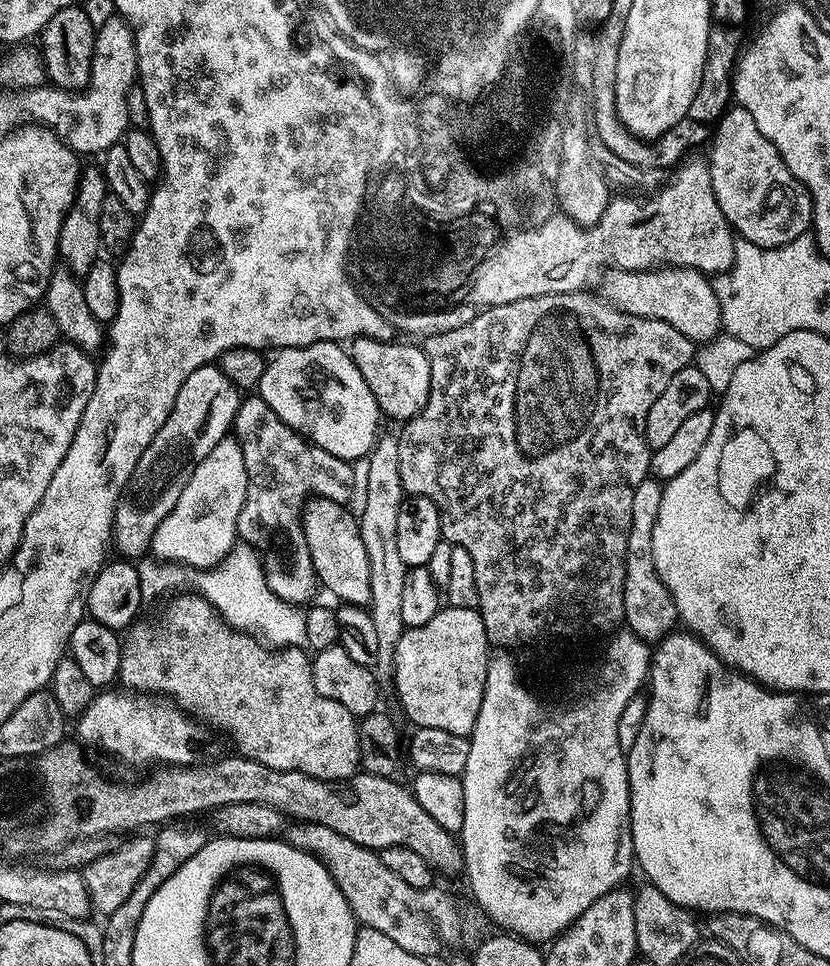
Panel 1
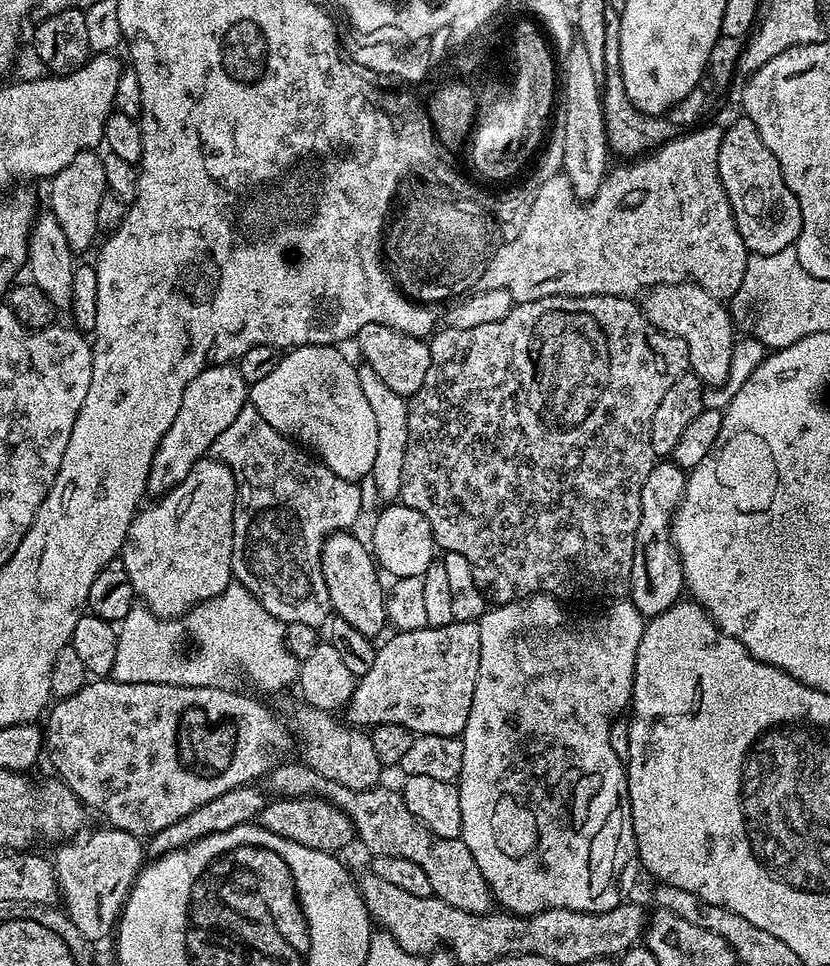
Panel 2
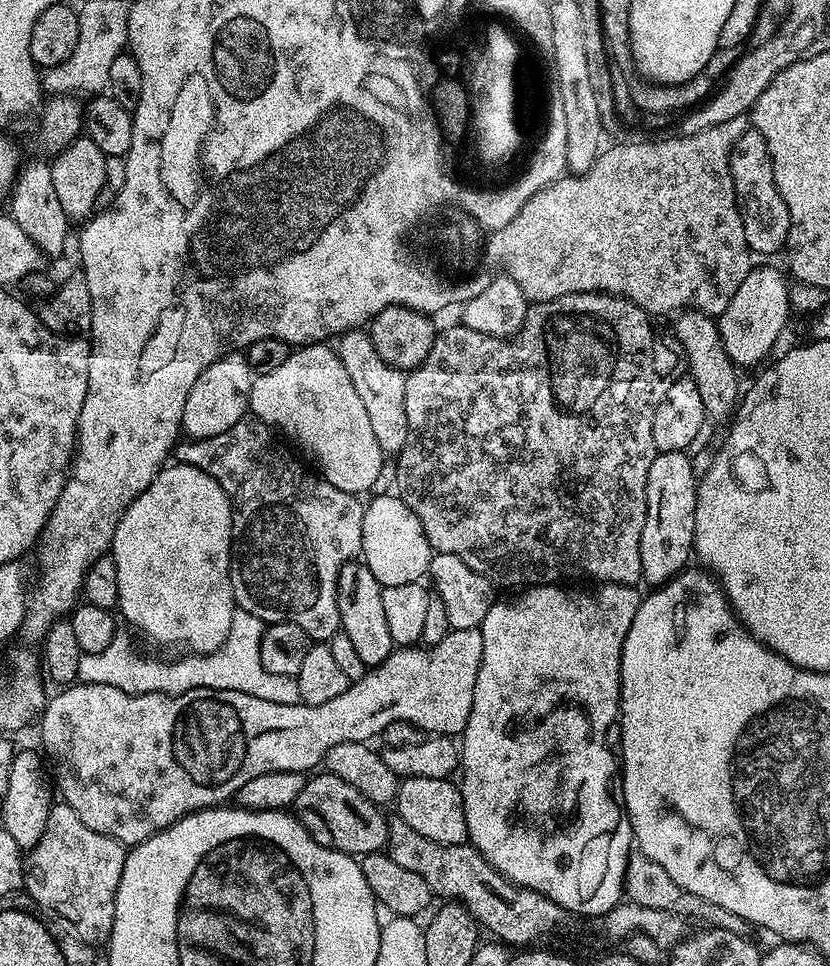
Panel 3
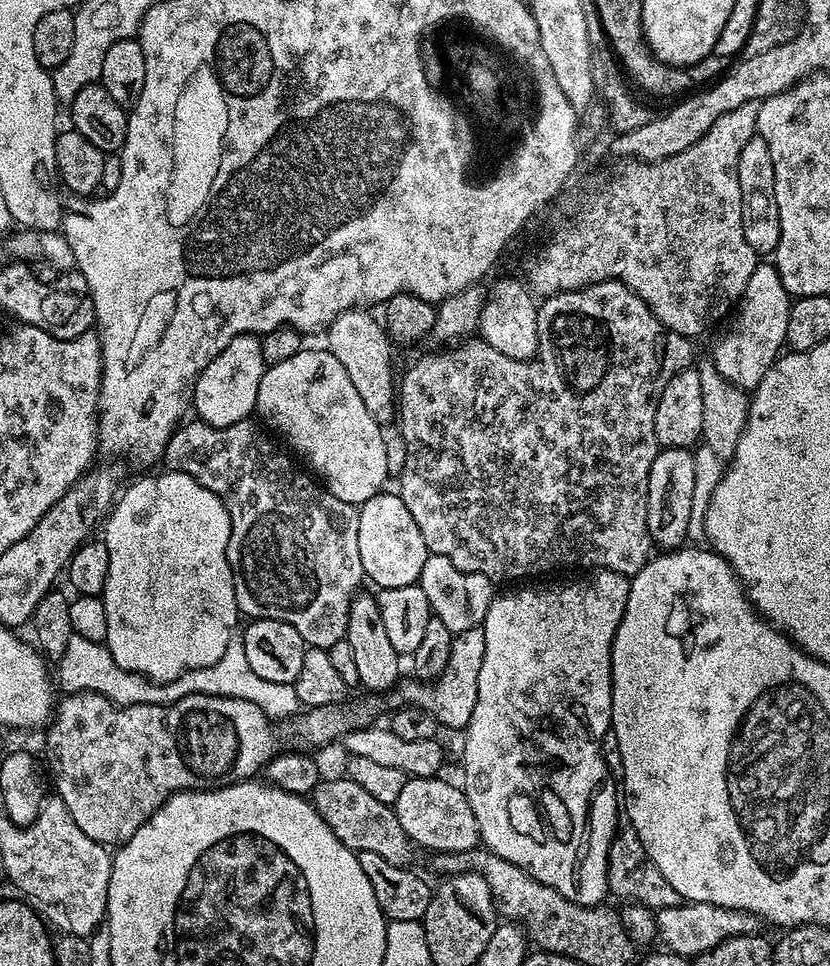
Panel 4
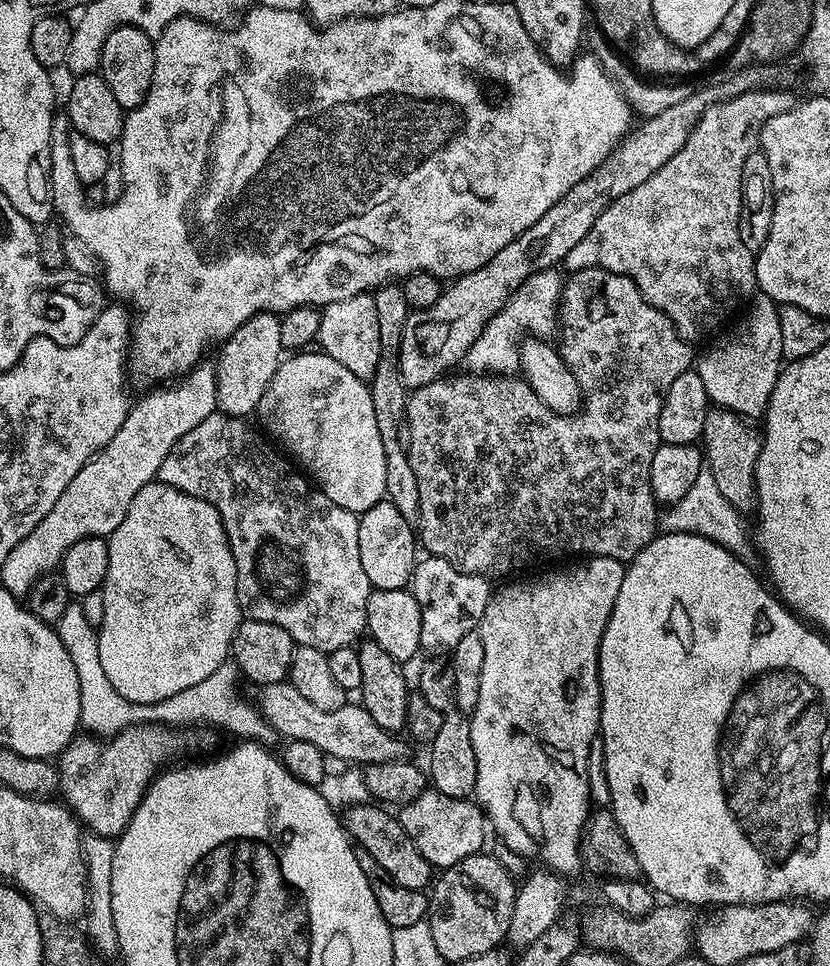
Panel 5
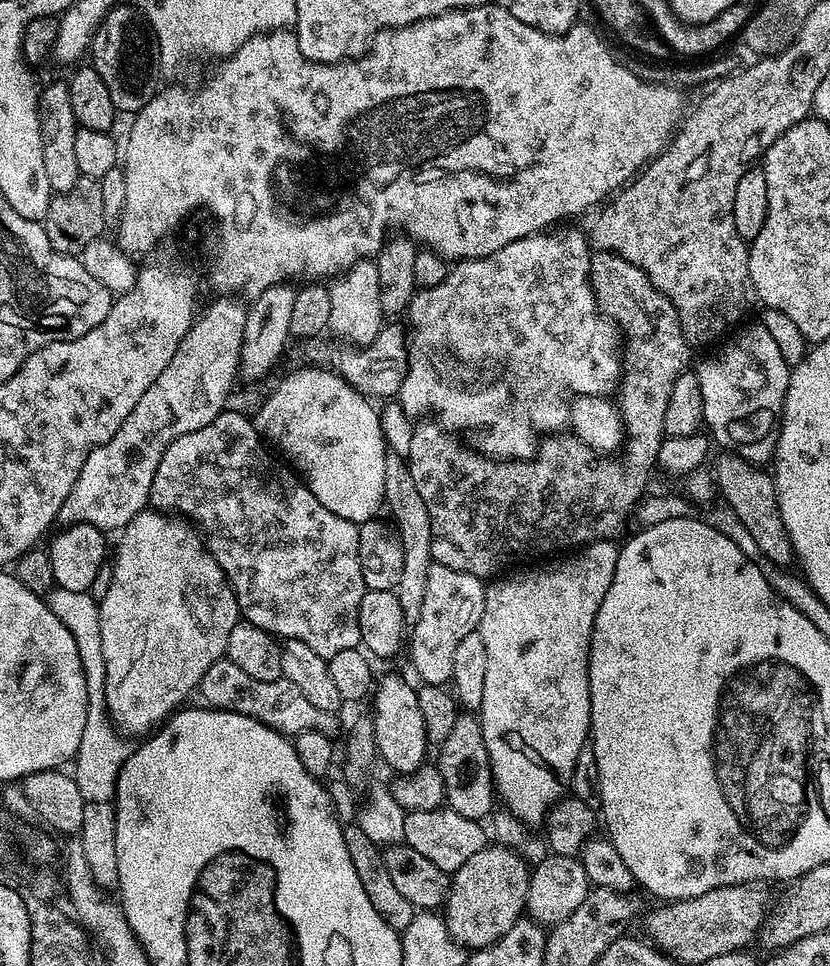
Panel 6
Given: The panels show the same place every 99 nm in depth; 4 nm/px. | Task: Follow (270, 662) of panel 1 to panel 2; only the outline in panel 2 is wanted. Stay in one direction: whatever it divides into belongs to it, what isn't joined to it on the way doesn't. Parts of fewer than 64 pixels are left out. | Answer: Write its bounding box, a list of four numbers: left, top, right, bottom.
[294,706,382,790]

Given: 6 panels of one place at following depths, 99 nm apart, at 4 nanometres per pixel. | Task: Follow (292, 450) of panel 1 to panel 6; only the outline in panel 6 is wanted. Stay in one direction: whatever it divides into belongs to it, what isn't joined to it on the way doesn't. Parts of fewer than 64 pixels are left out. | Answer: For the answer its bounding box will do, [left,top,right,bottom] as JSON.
[148,410,366,658]

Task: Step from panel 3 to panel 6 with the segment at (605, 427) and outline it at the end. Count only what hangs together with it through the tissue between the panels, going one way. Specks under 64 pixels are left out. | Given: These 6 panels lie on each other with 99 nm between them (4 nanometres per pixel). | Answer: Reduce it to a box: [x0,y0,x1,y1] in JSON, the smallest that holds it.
[406,250,690,578]

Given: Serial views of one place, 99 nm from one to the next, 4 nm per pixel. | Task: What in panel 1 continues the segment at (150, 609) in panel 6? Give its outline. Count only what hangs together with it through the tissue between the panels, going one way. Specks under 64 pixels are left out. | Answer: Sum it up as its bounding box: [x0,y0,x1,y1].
[151,435,247,570]

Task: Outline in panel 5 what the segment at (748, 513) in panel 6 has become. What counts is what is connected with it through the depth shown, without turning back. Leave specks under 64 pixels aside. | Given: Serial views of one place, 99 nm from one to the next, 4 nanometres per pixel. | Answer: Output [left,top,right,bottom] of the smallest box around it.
[702,407,762,514]

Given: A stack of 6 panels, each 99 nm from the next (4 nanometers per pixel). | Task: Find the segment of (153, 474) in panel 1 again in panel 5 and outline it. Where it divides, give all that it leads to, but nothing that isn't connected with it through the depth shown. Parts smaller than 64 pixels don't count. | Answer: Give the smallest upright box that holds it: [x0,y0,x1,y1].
[215,312,285,418]

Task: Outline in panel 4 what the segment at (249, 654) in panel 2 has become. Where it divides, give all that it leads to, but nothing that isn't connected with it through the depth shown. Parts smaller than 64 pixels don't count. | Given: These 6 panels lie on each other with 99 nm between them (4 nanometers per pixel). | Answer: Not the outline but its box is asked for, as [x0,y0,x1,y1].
[58,634,302,718]

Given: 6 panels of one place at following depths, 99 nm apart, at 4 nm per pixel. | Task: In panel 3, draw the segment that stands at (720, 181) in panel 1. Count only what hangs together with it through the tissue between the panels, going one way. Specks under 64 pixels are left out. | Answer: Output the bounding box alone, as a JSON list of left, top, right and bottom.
[730,130,790,256]

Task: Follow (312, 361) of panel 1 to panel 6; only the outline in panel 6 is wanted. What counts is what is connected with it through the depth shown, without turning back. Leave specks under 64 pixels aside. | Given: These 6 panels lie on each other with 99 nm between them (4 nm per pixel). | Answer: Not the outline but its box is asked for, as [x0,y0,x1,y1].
[254,366,386,526]

